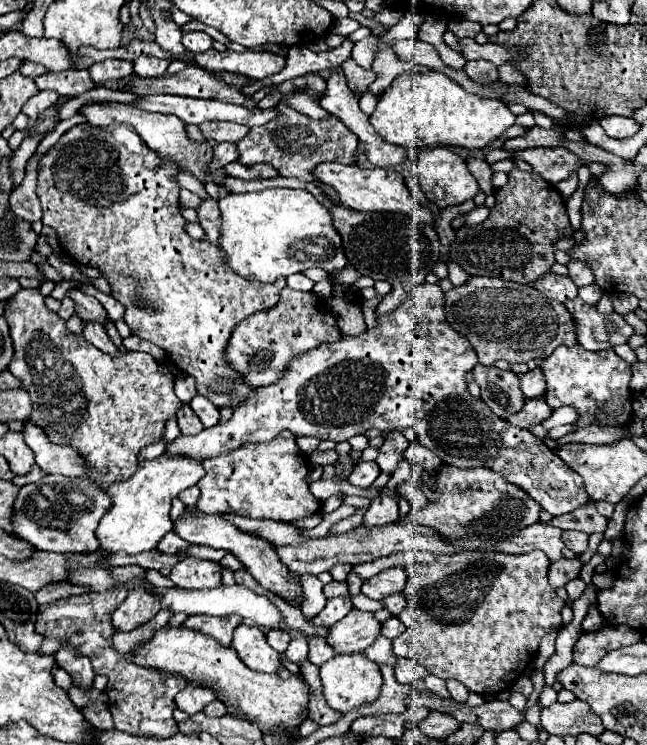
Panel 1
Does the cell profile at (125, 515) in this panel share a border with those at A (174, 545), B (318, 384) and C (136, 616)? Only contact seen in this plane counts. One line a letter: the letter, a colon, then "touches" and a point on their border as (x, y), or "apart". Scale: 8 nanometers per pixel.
A: touches (161, 538)
B: touches (183, 455)
C: apart

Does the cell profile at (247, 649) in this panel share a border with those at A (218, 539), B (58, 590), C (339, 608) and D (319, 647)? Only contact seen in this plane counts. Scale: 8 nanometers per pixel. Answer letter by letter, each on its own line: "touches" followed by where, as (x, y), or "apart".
A: apart
B: apart
C: apart
D: apart

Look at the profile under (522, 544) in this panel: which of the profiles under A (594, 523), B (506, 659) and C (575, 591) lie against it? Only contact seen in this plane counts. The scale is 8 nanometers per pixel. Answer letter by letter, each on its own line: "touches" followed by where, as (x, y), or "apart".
A: touches (555, 526)
B: touches (525, 552)
C: apart

